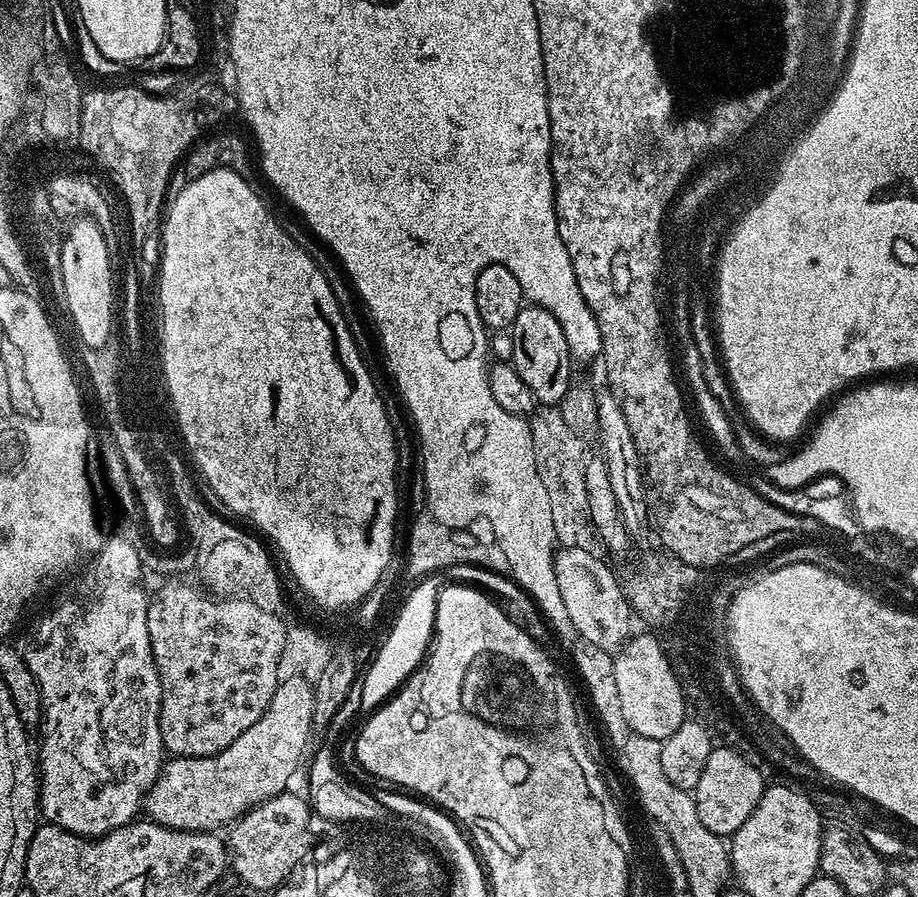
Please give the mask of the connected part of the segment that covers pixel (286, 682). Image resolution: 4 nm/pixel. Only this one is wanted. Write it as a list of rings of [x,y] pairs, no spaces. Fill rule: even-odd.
[[[300,674],[281,679],[262,718],[258,718],[258,722],[254,722],[254,726],[250,726],[246,734],[240,734],[230,746],[226,746],[226,750],[213,756],[177,756],[169,759],[164,765],[164,771],[147,794],[147,815],[162,827],[173,828],[179,832],[215,833],[220,830],[216,828],[224,830],[235,824],[254,805],[266,802],[285,791],[308,748],[312,730],[314,731],[315,694],[313,685],[309,682],[307,684],[303,679],[305,677]]]

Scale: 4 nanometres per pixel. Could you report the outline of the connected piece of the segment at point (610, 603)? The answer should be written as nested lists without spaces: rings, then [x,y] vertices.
[[[578,544],[571,545],[568,550],[562,550],[553,555],[555,562],[555,578],[558,581],[558,590],[561,591],[562,602],[565,603],[572,624],[577,629],[584,642],[591,644],[606,653],[614,654],[627,643],[633,633],[632,620],[634,616],[628,601],[622,592],[621,581],[614,576],[611,570],[600,562],[594,562],[593,554],[583,550]]]

